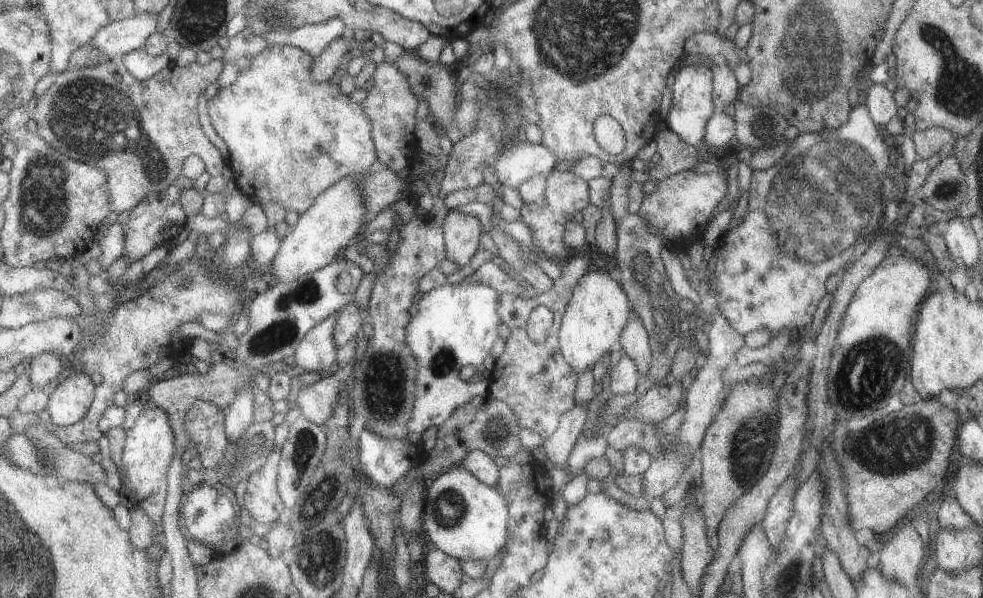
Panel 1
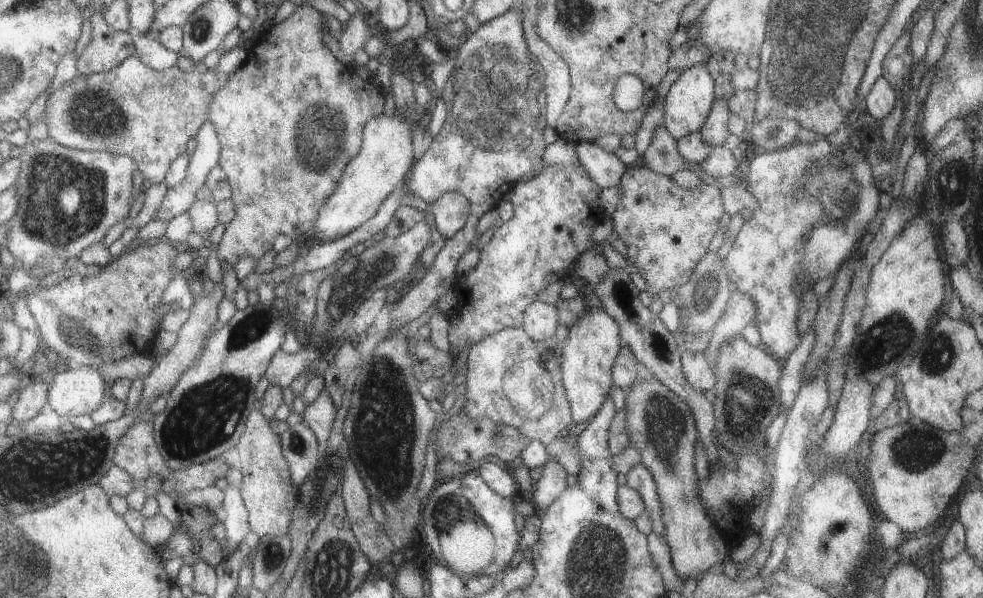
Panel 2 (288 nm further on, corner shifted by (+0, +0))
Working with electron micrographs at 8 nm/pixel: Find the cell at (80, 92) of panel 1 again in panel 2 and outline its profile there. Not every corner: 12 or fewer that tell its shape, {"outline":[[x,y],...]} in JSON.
{"outline":[[133,54],[71,78],[41,122],[161,184],[227,74]]}

